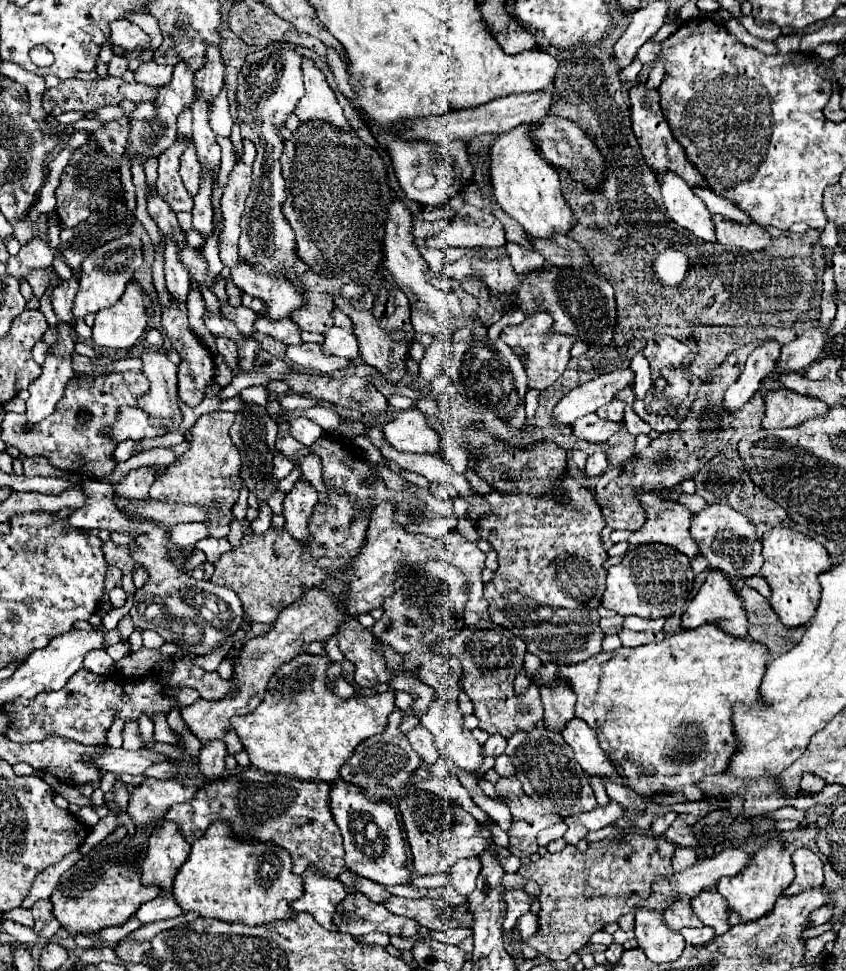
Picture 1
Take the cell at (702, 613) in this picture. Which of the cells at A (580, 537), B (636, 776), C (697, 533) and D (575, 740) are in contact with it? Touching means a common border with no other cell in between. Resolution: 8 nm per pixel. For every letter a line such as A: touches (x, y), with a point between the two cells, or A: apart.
A: apart
B: touches (715, 625)
C: touches (720, 569)
D: apart

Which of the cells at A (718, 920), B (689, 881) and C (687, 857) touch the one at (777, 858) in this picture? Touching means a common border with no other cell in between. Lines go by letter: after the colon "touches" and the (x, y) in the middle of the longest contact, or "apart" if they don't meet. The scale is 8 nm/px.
A: touches (722, 898)
B: touches (737, 874)
C: apart

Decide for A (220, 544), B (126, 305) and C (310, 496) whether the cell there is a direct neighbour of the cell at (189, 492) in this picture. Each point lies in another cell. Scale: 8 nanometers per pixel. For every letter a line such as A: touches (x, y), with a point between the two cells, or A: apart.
A: touches (218, 536)
B: apart
C: apart

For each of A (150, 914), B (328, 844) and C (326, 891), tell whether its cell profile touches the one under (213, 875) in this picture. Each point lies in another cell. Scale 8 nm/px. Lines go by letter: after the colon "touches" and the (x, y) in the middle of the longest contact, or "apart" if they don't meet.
A: touches (177, 901)
B: touches (251, 840)
C: touches (299, 896)

